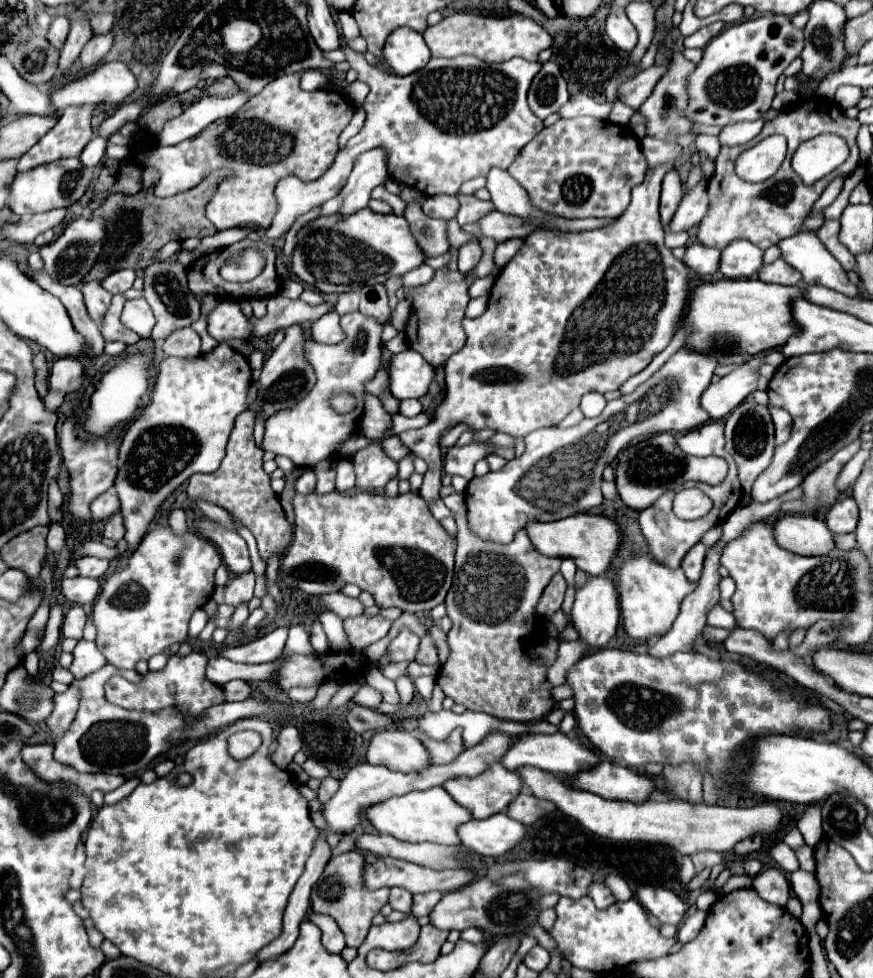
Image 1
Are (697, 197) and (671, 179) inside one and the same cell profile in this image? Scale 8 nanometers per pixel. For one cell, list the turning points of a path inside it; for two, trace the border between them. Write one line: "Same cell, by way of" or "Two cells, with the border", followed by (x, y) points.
Two cells, with the border (669, 229), (669, 223), (672, 221), (686, 190)

